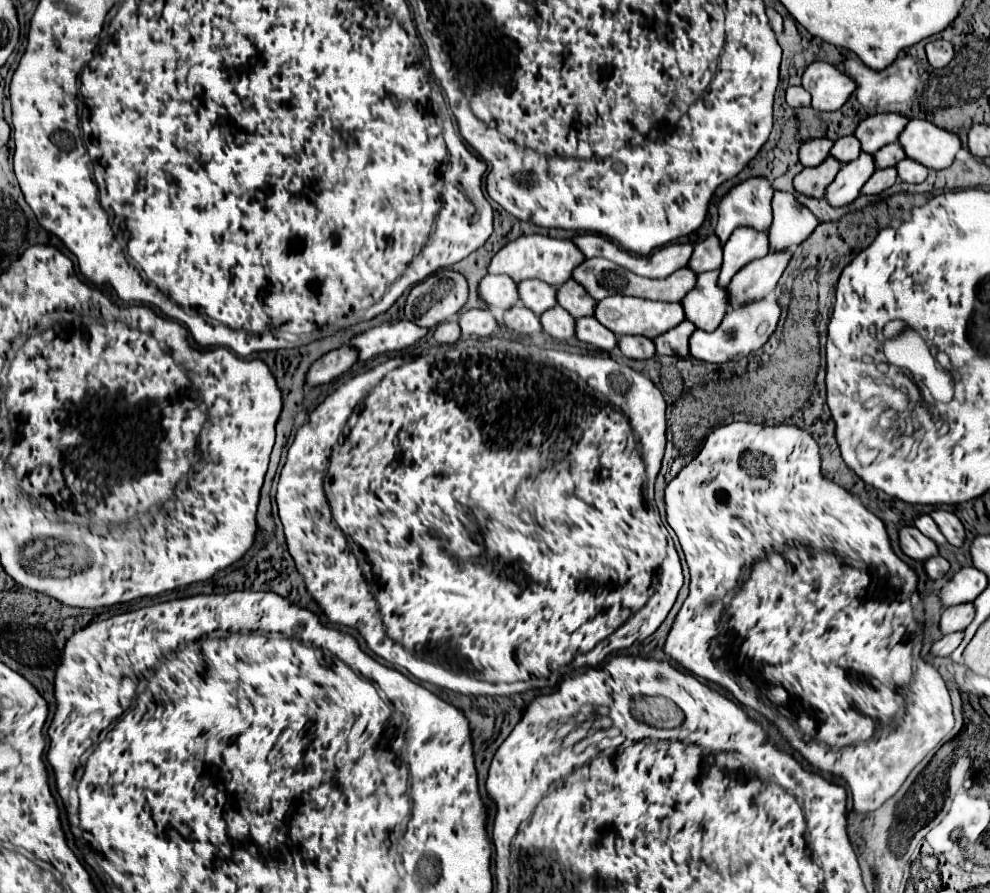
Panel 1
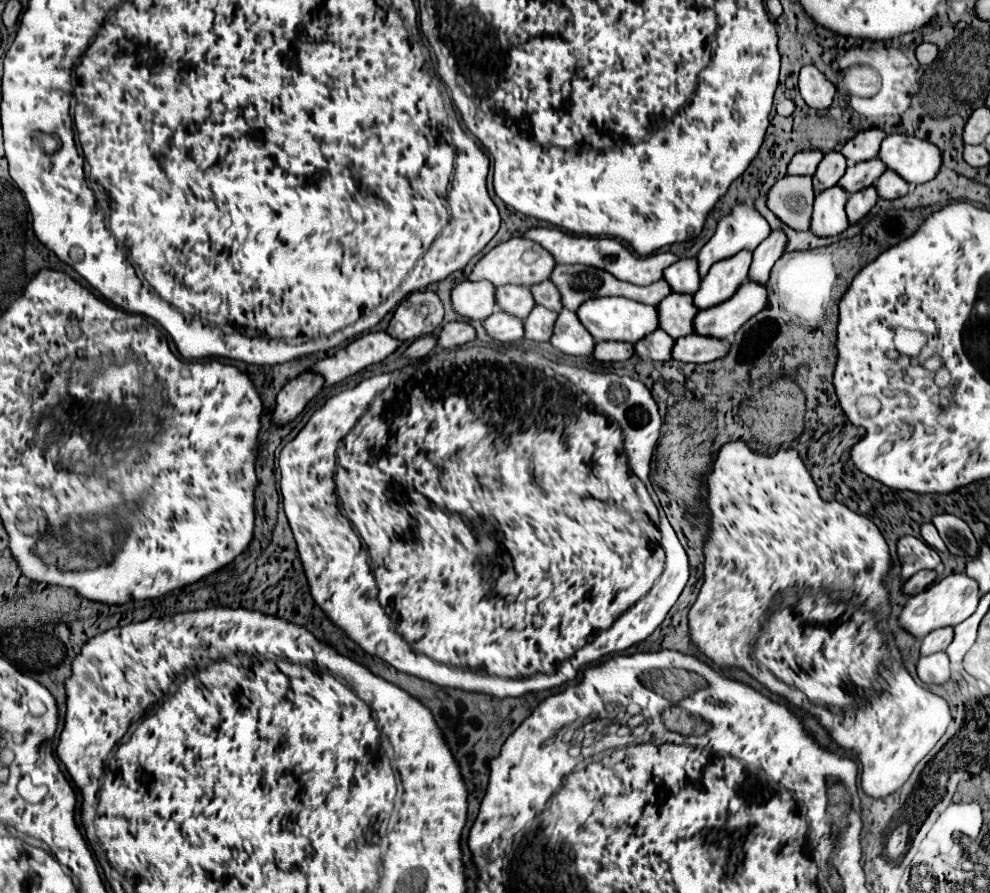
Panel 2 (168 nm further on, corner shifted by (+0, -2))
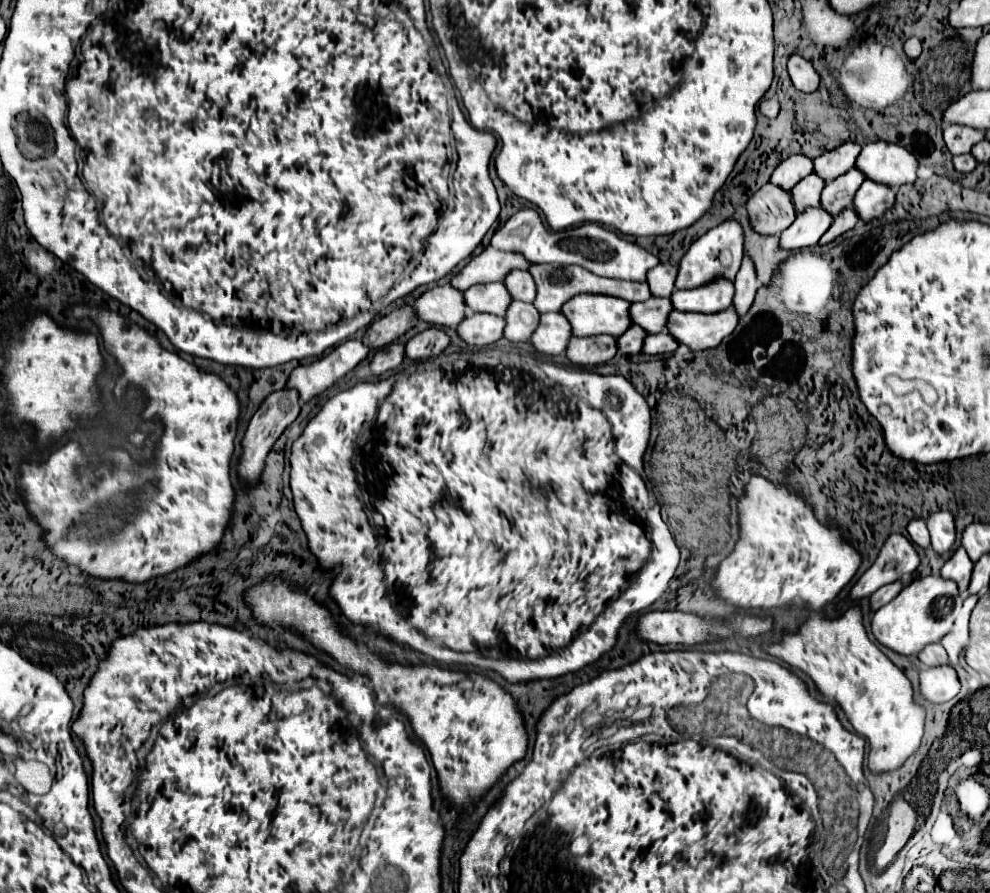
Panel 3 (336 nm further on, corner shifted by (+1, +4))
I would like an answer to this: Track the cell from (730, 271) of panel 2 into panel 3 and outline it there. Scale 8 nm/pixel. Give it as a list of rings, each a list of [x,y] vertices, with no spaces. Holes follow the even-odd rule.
[[[713,278],[705,286],[693,290],[677,290],[671,294],[675,310],[681,312],[703,312],[713,314],[729,308],[733,304],[735,284],[727,278]]]

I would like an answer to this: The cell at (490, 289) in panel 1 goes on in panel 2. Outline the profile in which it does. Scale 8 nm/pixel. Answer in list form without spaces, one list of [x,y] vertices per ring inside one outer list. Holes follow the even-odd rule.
[[[460,282],[454,286],[450,300],[454,312],[466,320],[484,320],[496,306],[494,286],[486,282]]]

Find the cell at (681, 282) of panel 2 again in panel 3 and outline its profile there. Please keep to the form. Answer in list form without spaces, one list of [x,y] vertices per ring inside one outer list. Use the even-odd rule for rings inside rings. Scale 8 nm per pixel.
[[[659,264],[647,274],[649,288],[653,288],[653,296],[671,296],[675,290],[675,280],[677,280],[677,266],[675,264]]]

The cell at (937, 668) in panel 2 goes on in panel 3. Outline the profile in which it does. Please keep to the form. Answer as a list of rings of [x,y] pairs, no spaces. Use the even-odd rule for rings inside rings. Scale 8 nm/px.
[[[943,664],[943,666],[933,666],[933,668],[923,668],[921,670],[921,694],[925,700],[939,704],[947,702],[953,696],[957,696],[961,684],[957,678],[957,672],[953,666]]]

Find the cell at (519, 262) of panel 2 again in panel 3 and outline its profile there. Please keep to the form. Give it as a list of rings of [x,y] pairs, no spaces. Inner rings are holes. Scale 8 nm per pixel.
[[[487,246],[479,256],[473,256],[471,262],[451,280],[459,290],[467,290],[475,284],[485,282],[503,282],[505,276],[513,270],[529,270],[529,260],[523,254],[505,252],[493,246]]]

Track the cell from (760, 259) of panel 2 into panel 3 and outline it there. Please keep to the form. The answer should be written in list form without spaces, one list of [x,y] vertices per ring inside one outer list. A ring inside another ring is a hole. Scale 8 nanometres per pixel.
[[[745,256],[743,258],[743,266],[741,266],[741,270],[737,272],[737,278],[735,278],[733,306],[737,308],[739,316],[743,316],[749,310],[749,306],[753,304],[757,288],[759,288],[759,282],[757,282],[755,262],[751,260],[751,256]]]

